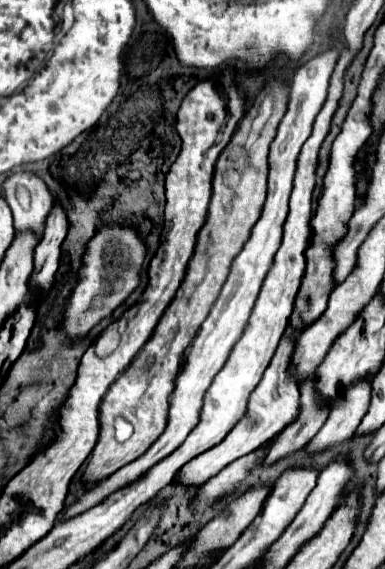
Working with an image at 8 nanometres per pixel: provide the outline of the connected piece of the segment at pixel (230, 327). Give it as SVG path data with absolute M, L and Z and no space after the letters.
M336 38L334 44L320 52L318 56L314 56L312 60L304 62L296 74L294 74L294 80L292 80L292 86L290 86L290 104L288 104L288 112L286 116L282 118L280 126L278 126L278 136L274 138L272 146L270 146L270 178L268 178L268 198L266 198L266 204L264 204L264 210L262 210L262 216L260 220L254 224L252 228L252 234L248 238L248 242L244 244L242 252L234 258L232 262L232 268L230 268L230 276L226 280L226 284L222 286L222 292L218 296L218 300L214 302L208 318L202 322L192 346L190 346L190 352L186 354L186 364L180 372L180 376L176 378L176 388L172 392L172 398L170 398L170 414L168 414L168 426L164 430L164 434L140 456L136 458L134 462L126 464L124 468L120 468L116 474L112 474L108 480L96 484L94 488L90 488L88 492L84 492L76 502L68 504L64 514L62 514L62 520L70 520L98 504L102 504L112 492L120 490L120 488L126 488L128 484L136 482L144 472L148 472L150 466L158 464L162 458L170 456L178 444L182 444L188 436L188 432L198 424L200 420L200 410L202 410L202 398L204 398L204 392L206 388L212 384L214 376L222 370L222 366L226 364L228 360L228 354L230 350L234 348L234 344L238 342L238 338L242 336L244 328L246 328L246 322L250 318L250 312L254 308L254 302L258 298L258 292L260 292L260 286L262 286L262 280L266 278L270 266L272 266L272 260L274 260L274 254L278 252L280 248L280 240L282 240L282 224L288 216L288 198L290 198L290 192L292 192L292 180L294 180L294 170L296 170L296 158L302 150L302 144L308 140L308 136L312 134L312 124L314 124L314 118L316 114L320 112L324 100L326 100L326 94L328 94L328 80L330 80L330 74L336 66L336 60L338 60L338 52L340 52L340 40Z

